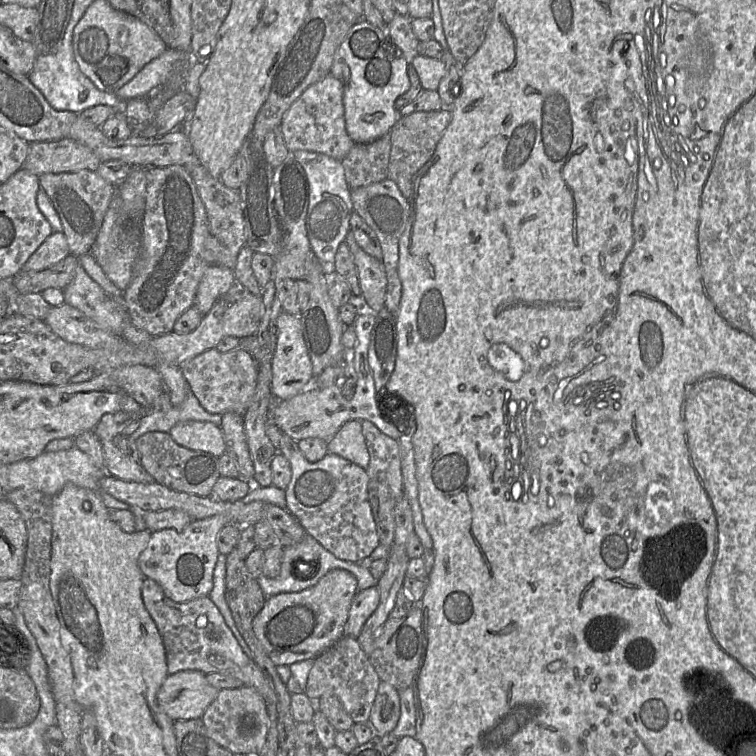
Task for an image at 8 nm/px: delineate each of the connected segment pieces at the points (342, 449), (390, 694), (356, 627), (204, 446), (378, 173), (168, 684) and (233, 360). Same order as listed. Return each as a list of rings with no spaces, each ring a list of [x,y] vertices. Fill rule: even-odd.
[[[361,421],[346,422],[327,443],[328,453],[345,458],[365,470],[368,468],[370,456],[362,432]]]
[[[381,681],[372,705],[369,725],[378,735],[393,731],[400,718],[398,691],[390,684]]]
[[[377,586],[357,592],[349,610],[346,635],[357,640],[361,629],[379,605],[380,594]]]
[[[179,422],[168,433],[175,442],[192,450],[205,451],[217,457],[226,452],[222,430],[212,422]]]
[[[387,133],[369,143],[355,143],[342,166],[350,190],[388,178],[391,138]]]
[[[183,670],[168,674],[158,690],[157,702],[173,721],[198,719],[218,693],[219,689],[208,682],[206,674]]]
[[[212,348],[184,362],[180,369],[193,394],[210,413],[233,412],[243,416],[256,391],[257,362],[244,348],[224,353]]]

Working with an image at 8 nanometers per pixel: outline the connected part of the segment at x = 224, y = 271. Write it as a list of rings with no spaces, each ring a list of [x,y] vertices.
[[[209,265],[199,283],[193,306],[204,317],[235,280],[233,269]]]

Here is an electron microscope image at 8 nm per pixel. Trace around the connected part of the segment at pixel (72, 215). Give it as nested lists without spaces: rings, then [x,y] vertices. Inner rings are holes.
[[[90,170],[46,173],[39,176],[39,183],[60,217],[70,254],[80,257],[88,253],[115,196],[115,185]]]

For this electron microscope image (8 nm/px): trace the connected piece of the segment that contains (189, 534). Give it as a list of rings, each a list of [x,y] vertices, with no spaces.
[[[235,501],[226,514],[192,520],[181,529],[165,528],[152,532],[138,558],[144,578],[156,581],[165,595],[175,602],[207,596],[213,587],[213,571],[219,554],[216,542],[219,530],[226,524],[244,526],[263,520],[266,505],[262,501]]]

